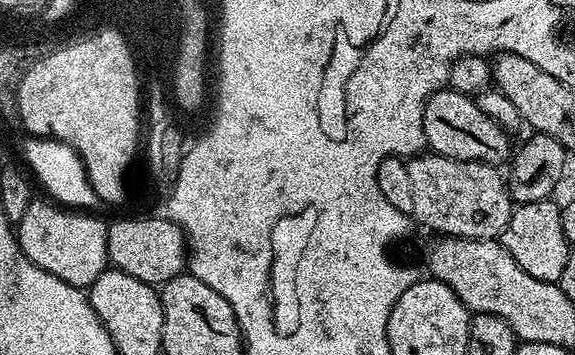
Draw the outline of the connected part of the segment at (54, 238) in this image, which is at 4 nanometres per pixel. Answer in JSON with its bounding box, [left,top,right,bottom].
[16,199,108,289]

